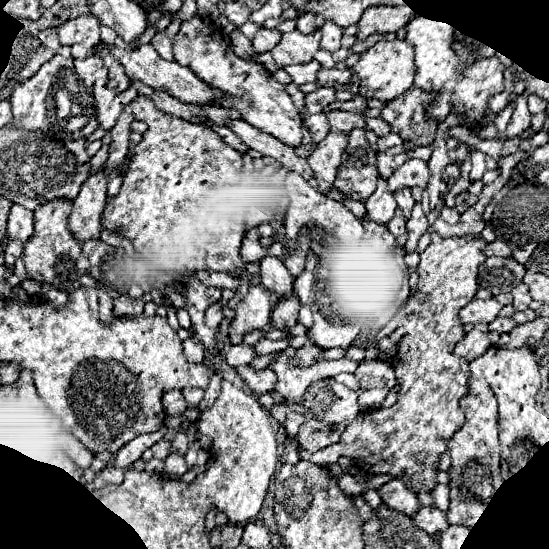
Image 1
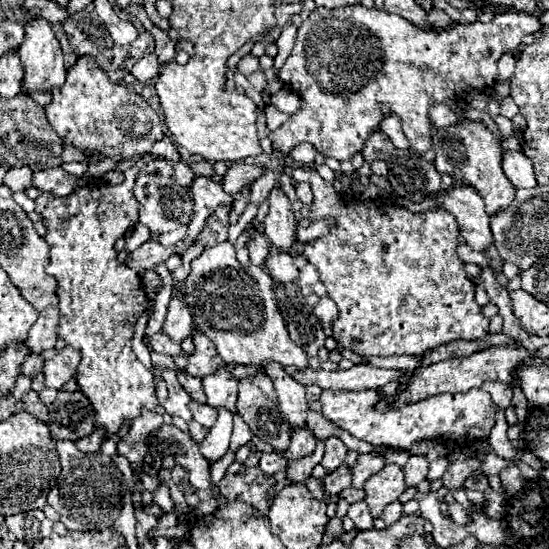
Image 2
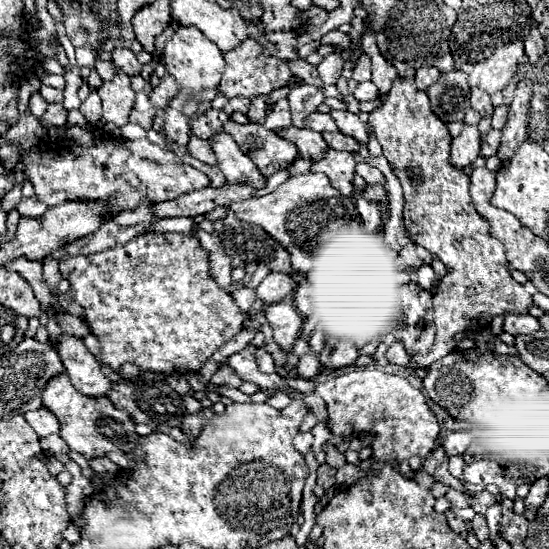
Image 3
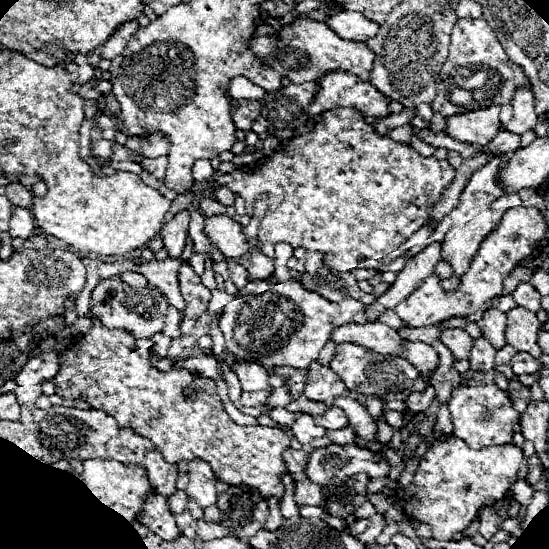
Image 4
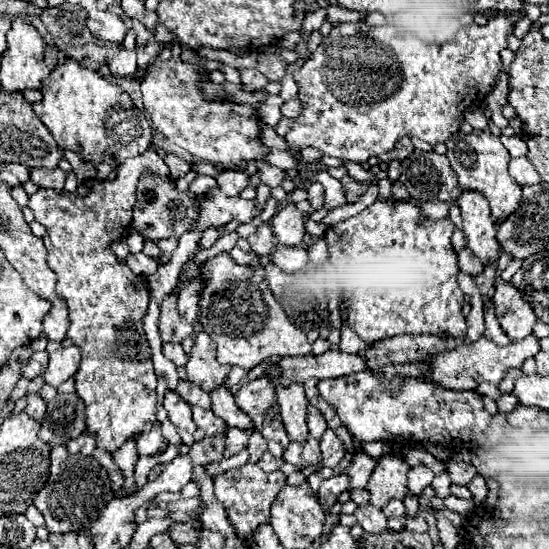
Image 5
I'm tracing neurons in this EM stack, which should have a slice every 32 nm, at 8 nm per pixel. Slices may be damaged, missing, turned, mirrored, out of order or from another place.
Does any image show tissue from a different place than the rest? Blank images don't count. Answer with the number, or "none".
none

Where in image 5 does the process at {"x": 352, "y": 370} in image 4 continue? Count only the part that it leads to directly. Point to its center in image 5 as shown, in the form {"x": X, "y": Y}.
{"x": 258, "y": 398}

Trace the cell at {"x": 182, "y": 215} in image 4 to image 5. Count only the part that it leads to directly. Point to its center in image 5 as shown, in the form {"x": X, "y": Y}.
{"x": 231, "y": 182}

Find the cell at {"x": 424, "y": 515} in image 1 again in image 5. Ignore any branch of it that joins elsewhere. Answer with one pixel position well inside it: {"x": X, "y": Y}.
{"x": 14, "y": 176}

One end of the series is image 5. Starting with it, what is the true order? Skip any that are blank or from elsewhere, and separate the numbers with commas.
5, 3, 1, 2, 4

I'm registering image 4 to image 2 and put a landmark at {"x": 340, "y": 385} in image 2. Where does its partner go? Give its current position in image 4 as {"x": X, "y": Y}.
{"x": 403, "y": 294}

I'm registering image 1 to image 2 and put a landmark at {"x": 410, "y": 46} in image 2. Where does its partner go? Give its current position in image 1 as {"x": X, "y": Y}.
{"x": 48, "y": 367}

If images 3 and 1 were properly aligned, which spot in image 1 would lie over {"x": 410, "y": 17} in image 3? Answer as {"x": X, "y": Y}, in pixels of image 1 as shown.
{"x": 532, "y": 206}

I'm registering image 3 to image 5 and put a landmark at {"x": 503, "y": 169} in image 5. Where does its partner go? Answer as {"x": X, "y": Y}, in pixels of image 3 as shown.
{"x": 63, "y": 418}

